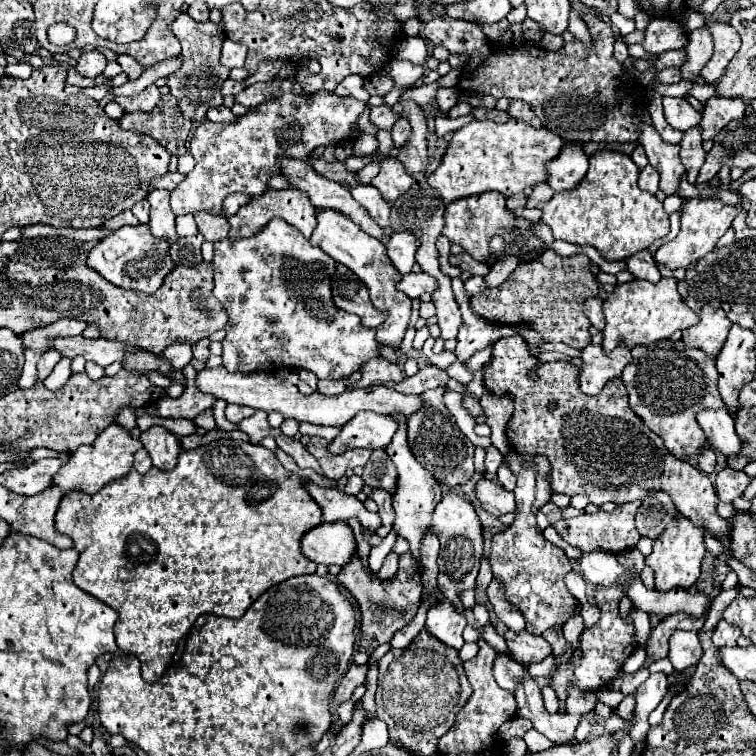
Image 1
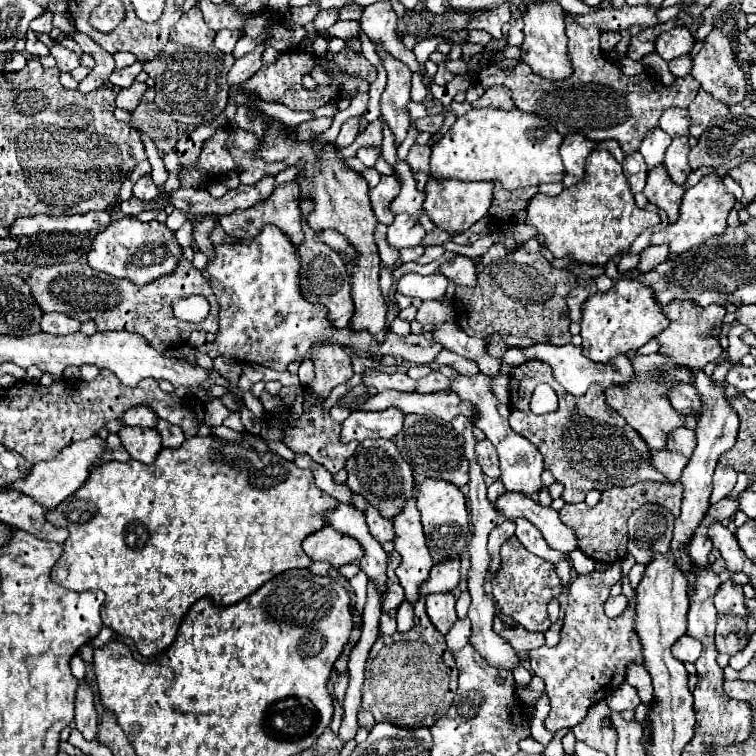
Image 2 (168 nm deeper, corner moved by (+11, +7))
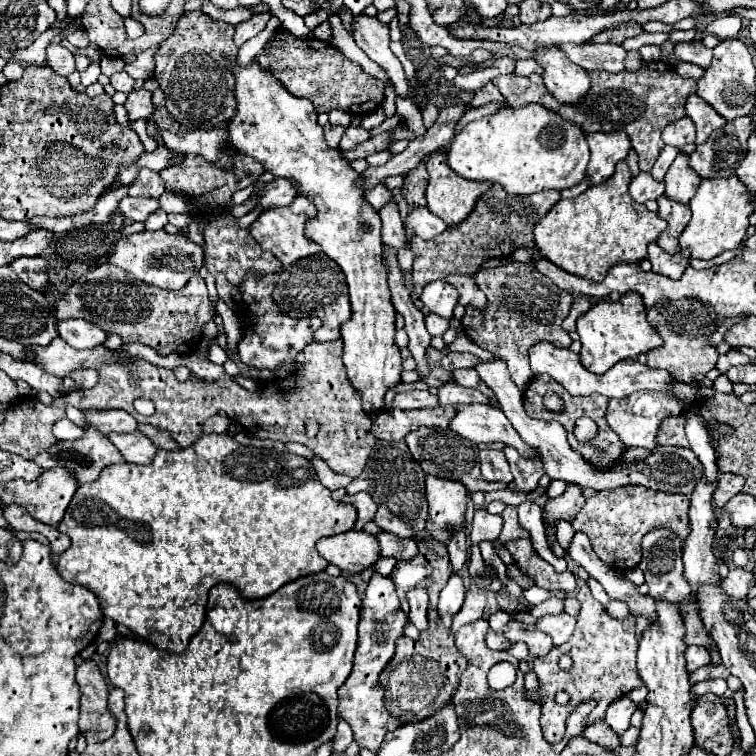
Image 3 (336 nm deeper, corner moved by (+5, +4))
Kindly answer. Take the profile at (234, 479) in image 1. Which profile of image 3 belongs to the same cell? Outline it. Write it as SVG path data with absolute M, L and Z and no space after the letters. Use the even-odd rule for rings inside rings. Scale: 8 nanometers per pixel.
M204 434L190 448L176 450L176 452L158 450L154 460L148 466L126 464L126 462L124 464L112 464L112 466L108 466L100 472L98 480L94 480L92 484L82 484L76 490L74 498L70 500L70 506L68 506L62 522L58 524L58 530L68 534L70 540L72 540L72 546L60 556L58 572L66 582L80 584L80 586L92 590L98 596L102 614L106 618L112 618L114 622L128 626L134 634L138 634L140 638L144 638L146 642L154 644L160 650L184 652L190 638L204 624L208 592L210 592L212 586L216 586L220 582L230 582L246 598L270 596L280 586L284 586L284 584L288 584L288 582L292 582L300 576L322 572L328 566L328 562L320 558L320 554L316 550L316 542L322 536L334 536L334 534L352 530L354 522L356 522L356 508L352 504L332 500L330 490L320 484L320 480L316 476L316 470L310 464L310 460L306 460L302 456L296 456L292 452L276 452L276 450L270 452L270 450L264 450L264 448L260 450L260 448L254 448L254 446L242 446L228 434Z

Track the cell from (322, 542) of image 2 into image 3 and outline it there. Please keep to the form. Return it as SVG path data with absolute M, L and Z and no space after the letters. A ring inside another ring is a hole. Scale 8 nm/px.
M358 530L322 538L316 544L316 548L322 558L338 566L342 572L350 572L350 574L358 574L374 566L380 558L376 536Z

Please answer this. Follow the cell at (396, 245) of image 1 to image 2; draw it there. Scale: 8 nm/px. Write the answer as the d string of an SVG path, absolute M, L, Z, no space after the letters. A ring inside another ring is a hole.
M396 215L394 223L388 227L388 245L394 249L404 249L404 247L416 247L424 239L426 231L422 229L420 223L414 223L408 215Z

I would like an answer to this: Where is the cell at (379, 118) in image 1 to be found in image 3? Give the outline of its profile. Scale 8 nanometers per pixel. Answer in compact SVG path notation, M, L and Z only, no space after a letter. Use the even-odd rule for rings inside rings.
M326 124L324 126L324 138L326 138L326 144L330 146L330 148L338 148L338 144L340 144L340 138L342 138L342 134L344 134L344 126L330 126L330 124Z

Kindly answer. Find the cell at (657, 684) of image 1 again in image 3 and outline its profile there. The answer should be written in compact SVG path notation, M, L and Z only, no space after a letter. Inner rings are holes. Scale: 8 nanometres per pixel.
M624 696L608 706L604 720L618 736L622 736L630 728L630 716L634 710L636 710L636 704L628 696Z

